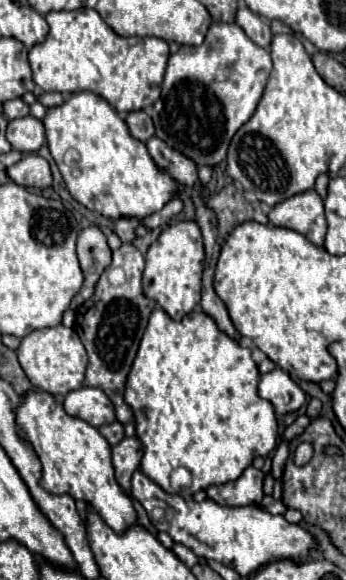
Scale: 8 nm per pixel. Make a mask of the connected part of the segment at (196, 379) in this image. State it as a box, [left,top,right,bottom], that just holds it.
[124,309,278,495]

